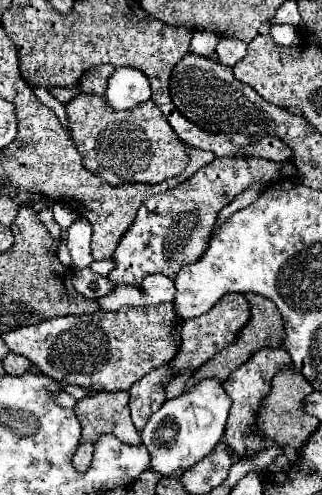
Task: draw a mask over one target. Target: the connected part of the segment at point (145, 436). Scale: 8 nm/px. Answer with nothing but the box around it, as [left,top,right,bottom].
[142,379,230,477]

